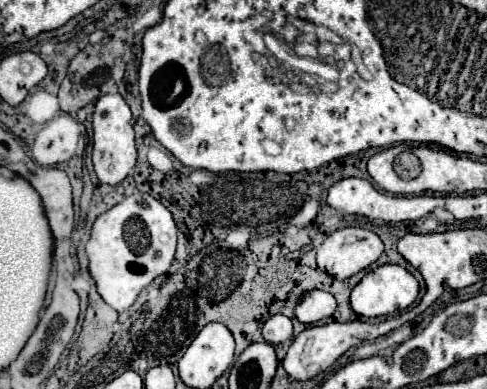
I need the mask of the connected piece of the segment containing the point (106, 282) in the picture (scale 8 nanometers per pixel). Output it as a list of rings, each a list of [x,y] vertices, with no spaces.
[[[144,192],[130,194],[126,200],[98,216],[86,244],[86,254],[90,260],[90,274],[96,280],[98,294],[104,302],[116,308],[116,312],[128,310],[154,278],[168,272],[176,252],[176,234],[178,228],[172,212],[160,200]]]

